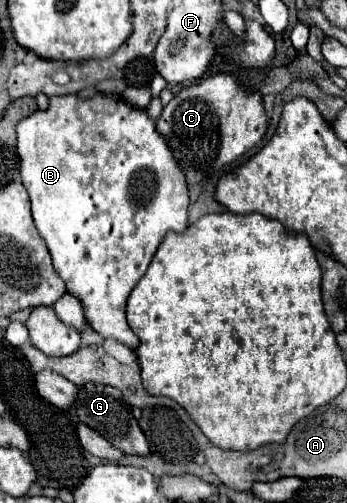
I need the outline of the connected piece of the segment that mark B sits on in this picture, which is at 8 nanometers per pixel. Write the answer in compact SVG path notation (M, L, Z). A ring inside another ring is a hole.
M97 92L91 98L79 98L77 94L67 94L67 96L51 96L47 110L37 110L37 112L33 112L31 116L27 116L25 120L21 120L17 124L17 152L19 152L19 160L21 160L21 170L19 170L21 182L27 188L29 198L33 198L33 210L31 210L33 212L33 220L35 220L35 226L37 226L41 238L45 240L45 244L47 244L47 248L49 248L49 252L53 256L55 272L67 284L67 292L81 302L83 312L85 312L85 318L87 318L89 326L97 334L101 334L101 336L113 336L119 342L123 342L125 346L129 346L131 350L135 350L139 346L139 338L133 334L133 330L129 328L129 324L125 320L125 302L127 302L131 290L135 288L135 284L143 278L143 274L145 274L151 258L155 256L161 240L165 238L165 234L169 230L173 230L173 232L185 232L187 226L189 226L189 222L187 222L189 186L185 184L185 172L181 172L181 168L177 168L177 160L173 160L173 152L169 152L169 146L167 146L165 136L161 136L157 132L155 120L147 114L147 110L133 108L119 94L103 94L103 92ZM143 172L147 172L147 182L157 182L155 184L155 192L149 194L149 198L145 198L139 192L139 186L137 184L133 184L133 188L131 188L133 176L135 174L143 174Z

